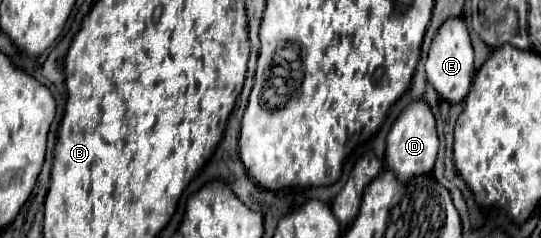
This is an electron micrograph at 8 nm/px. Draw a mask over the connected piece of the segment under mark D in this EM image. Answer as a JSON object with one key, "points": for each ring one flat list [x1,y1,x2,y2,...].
{"points":[[425,100,411,102,393,122,387,134,387,150,385,150,385,164,399,180,413,178,417,174,427,174,433,170,435,158,439,150,439,138,435,130,435,118]]}

